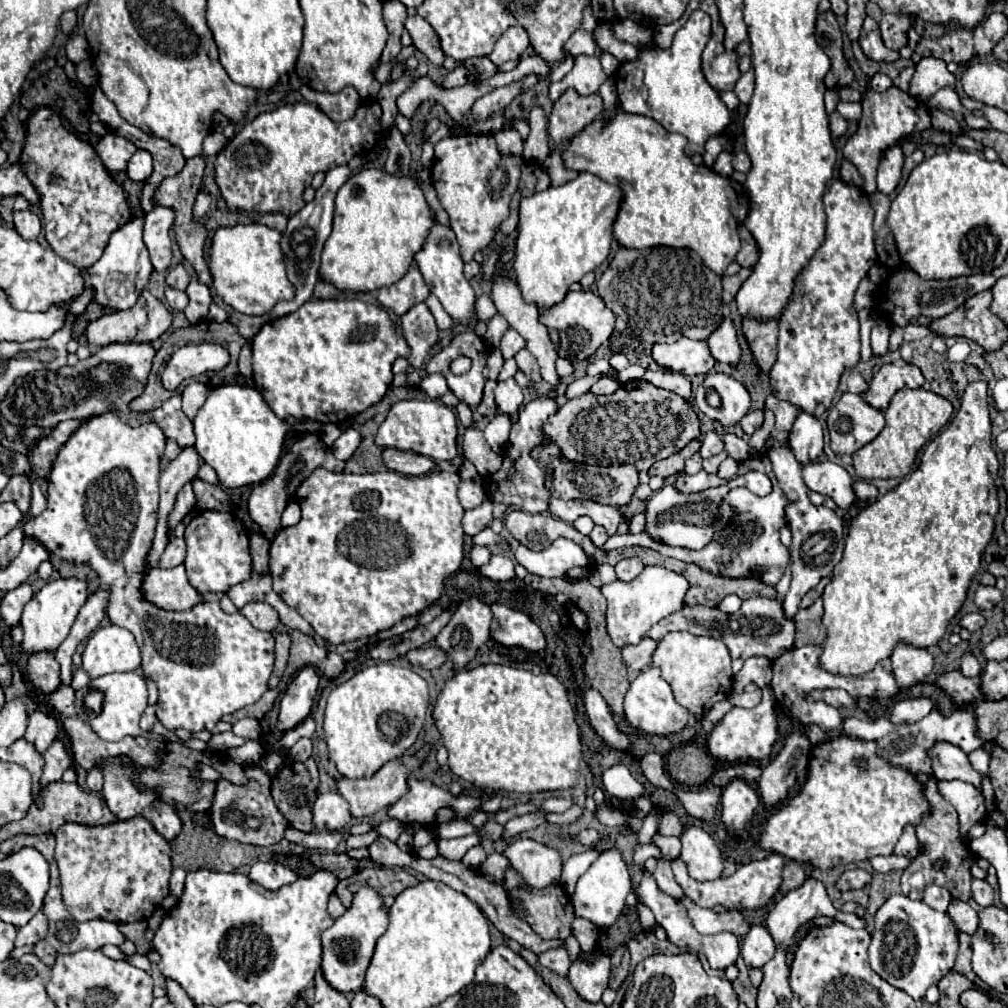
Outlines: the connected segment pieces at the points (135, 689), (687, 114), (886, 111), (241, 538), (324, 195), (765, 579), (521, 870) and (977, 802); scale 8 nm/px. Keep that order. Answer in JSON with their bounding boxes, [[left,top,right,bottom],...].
[[75,673,165,741],[615,9,731,155],[843,87,931,195],[185,511,252,593],[271,165,351,319],[603,473,789,587],[503,839,561,889],[937,781,987,841]]

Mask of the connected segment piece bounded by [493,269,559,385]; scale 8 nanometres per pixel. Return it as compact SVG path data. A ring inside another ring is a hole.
M501 269L501 273L495 277L493 281L493 293L495 293L495 307L497 307L497 313L503 315L509 323L511 329L515 329L525 341L527 341L527 349L533 353L533 357L537 359L539 367L541 367L541 375L545 381L549 381L551 385L557 385L559 383L559 375L555 371L555 359L557 359L557 353L555 353L555 347L553 343L549 343L549 333L545 331L545 325L539 321L539 311L537 307L525 303L521 299L521 291L517 291L517 285L505 277L505 271Z

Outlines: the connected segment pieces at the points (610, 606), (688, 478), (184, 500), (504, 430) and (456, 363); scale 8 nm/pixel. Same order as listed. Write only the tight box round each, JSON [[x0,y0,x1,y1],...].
[[601,567,689,647],[675,471,717,493],[169,483,195,537],[483,415,511,453],[449,355,471,375]]

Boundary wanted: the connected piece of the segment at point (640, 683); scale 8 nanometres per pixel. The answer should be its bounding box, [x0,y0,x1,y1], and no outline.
[625,667,689,735]

